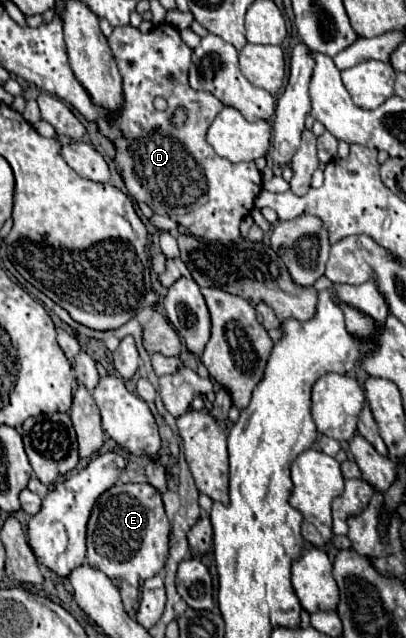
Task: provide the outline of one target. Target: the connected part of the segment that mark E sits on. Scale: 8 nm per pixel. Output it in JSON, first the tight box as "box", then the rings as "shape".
{"box":[87,483,169,617],"shape":[[[123,483],[107,489],[95,503],[87,523],[87,561],[121,589],[125,611],[135,617],[141,577],[163,569],[169,555],[169,519],[161,493],[149,483]]]}

